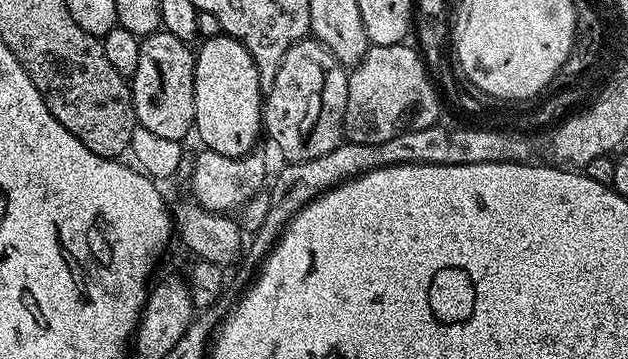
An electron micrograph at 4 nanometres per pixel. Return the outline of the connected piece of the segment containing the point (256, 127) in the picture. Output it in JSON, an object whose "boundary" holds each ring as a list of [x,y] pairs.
{"boundary":[[[222,33],[214,39],[206,39],[195,51],[195,135],[202,139],[204,146],[215,153],[239,158],[249,154],[258,145],[257,134],[263,131],[263,92],[259,85],[259,73],[251,53],[247,53],[238,39]]]}

